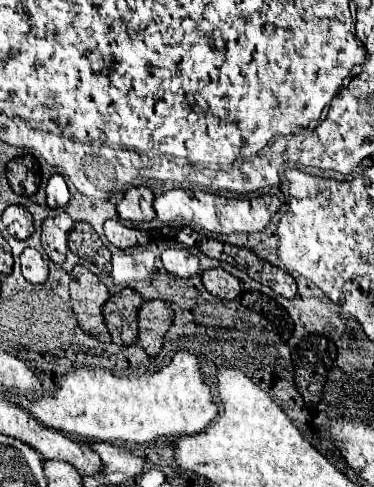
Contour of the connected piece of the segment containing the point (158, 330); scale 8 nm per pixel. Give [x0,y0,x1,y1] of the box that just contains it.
[138,300,174,356]

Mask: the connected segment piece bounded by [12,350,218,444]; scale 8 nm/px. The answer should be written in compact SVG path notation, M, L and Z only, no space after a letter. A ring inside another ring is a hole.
M180 350L168 366L164 366L160 372L144 372L140 376L116 376L104 370L74 370L64 374L60 380L56 392L46 398L26 398L26 396L12 396L16 404L24 406L36 420L40 420L44 426L52 426L56 430L62 430L70 436L84 436L82 440L94 438L102 442L124 442L124 444L146 444L166 438L178 438L188 436L200 430L200 420L214 420L216 416L216 404L212 402L210 386L204 382L200 372L200 360L190 350Z

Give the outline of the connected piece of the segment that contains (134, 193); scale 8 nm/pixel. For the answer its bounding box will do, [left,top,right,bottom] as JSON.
[116,186,156,222]

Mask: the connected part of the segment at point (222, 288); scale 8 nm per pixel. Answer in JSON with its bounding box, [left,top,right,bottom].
[202,268,242,300]

